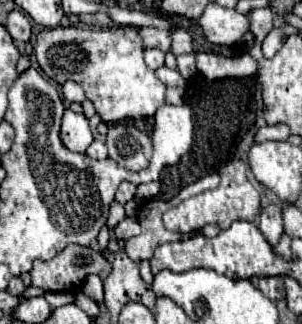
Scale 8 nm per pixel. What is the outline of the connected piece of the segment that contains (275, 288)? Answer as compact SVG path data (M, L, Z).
M265 277L265 279L259 279L259 291L269 297L271 301L277 301L277 299L285 299L285 285L283 285L283 277Z

